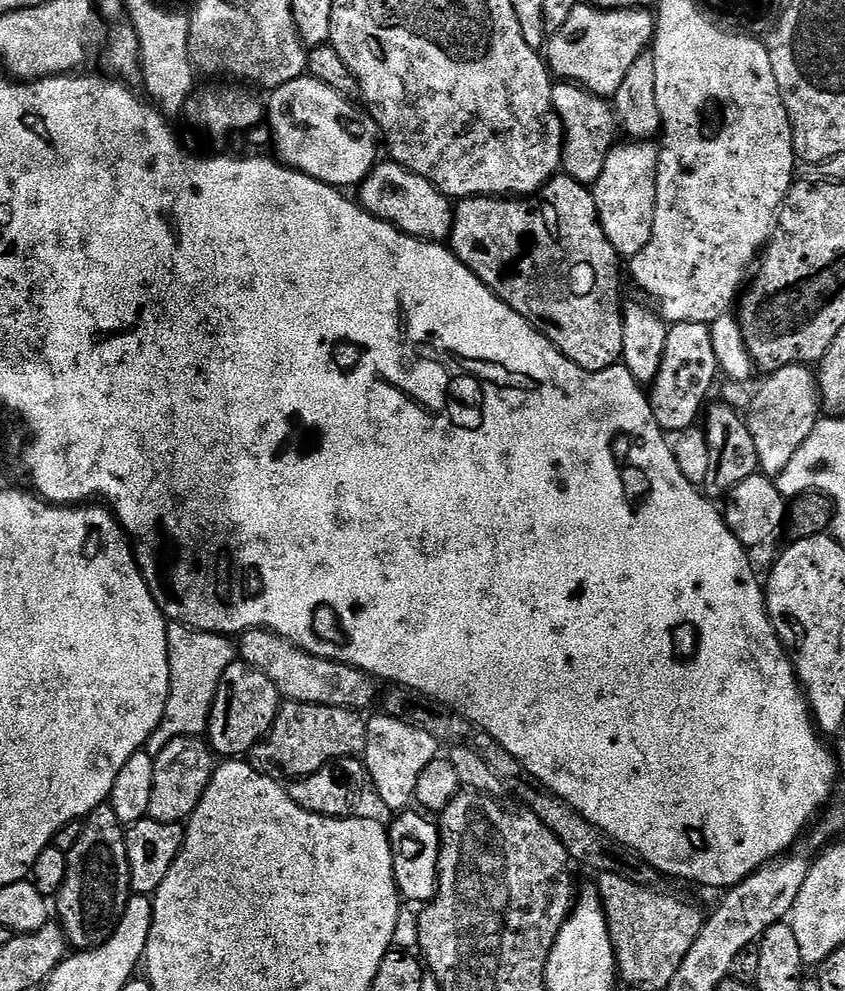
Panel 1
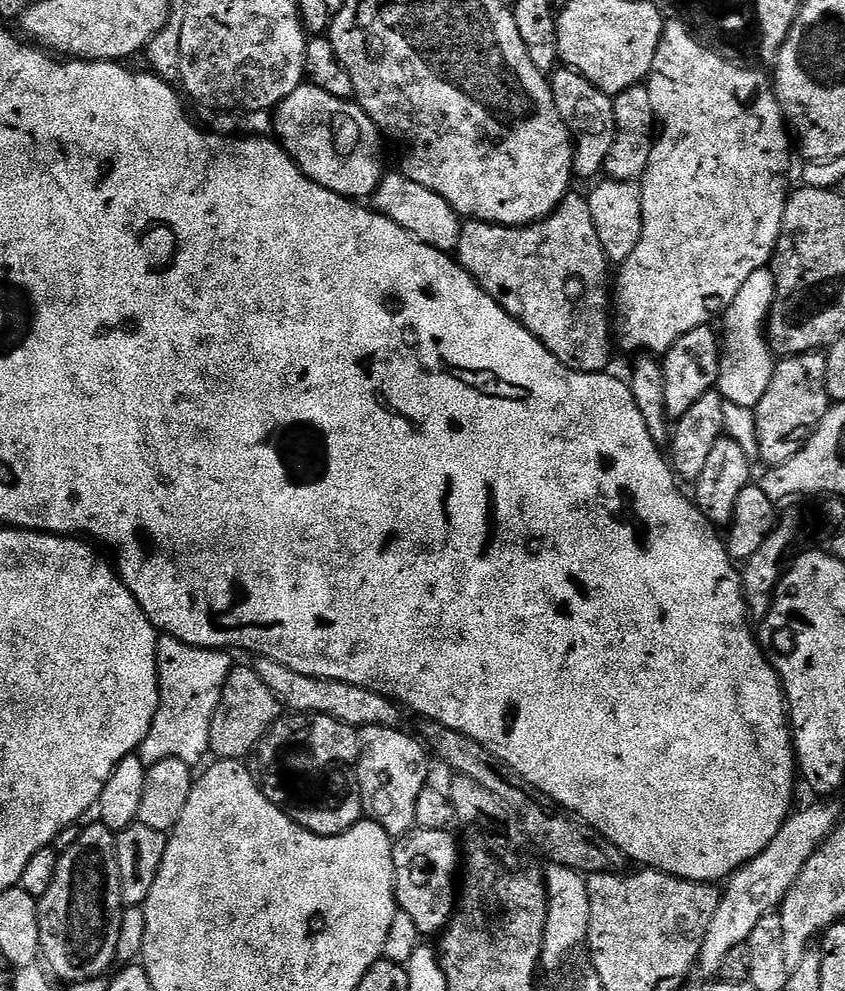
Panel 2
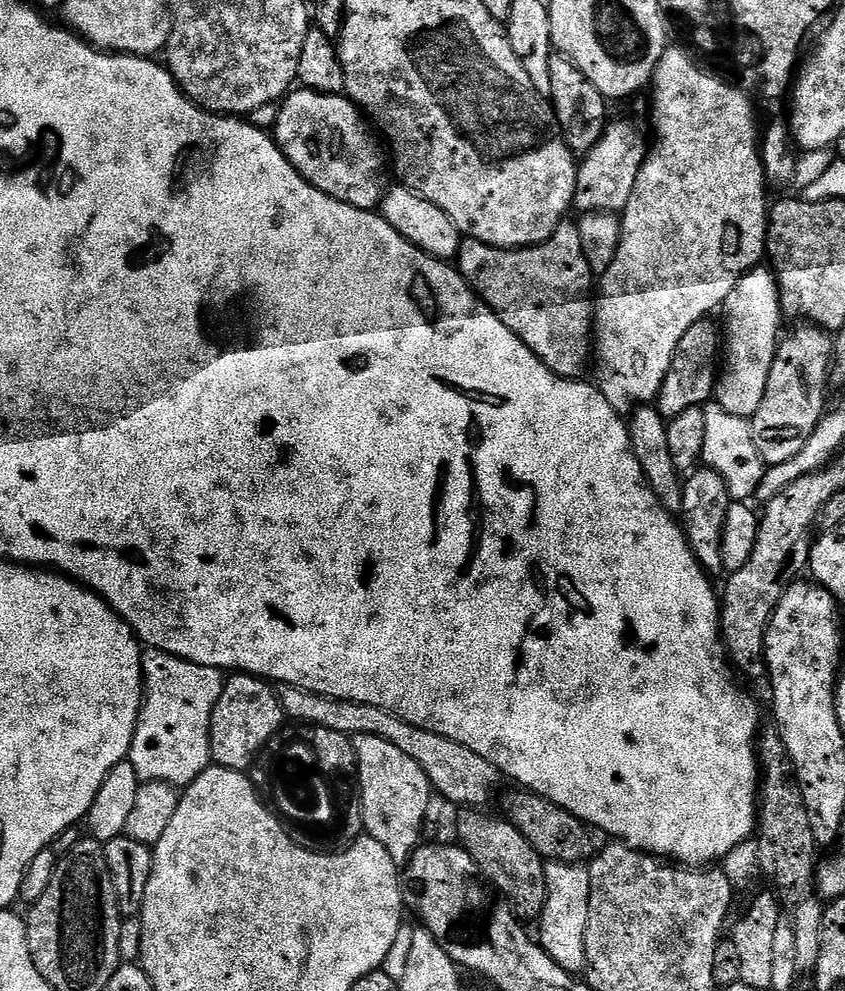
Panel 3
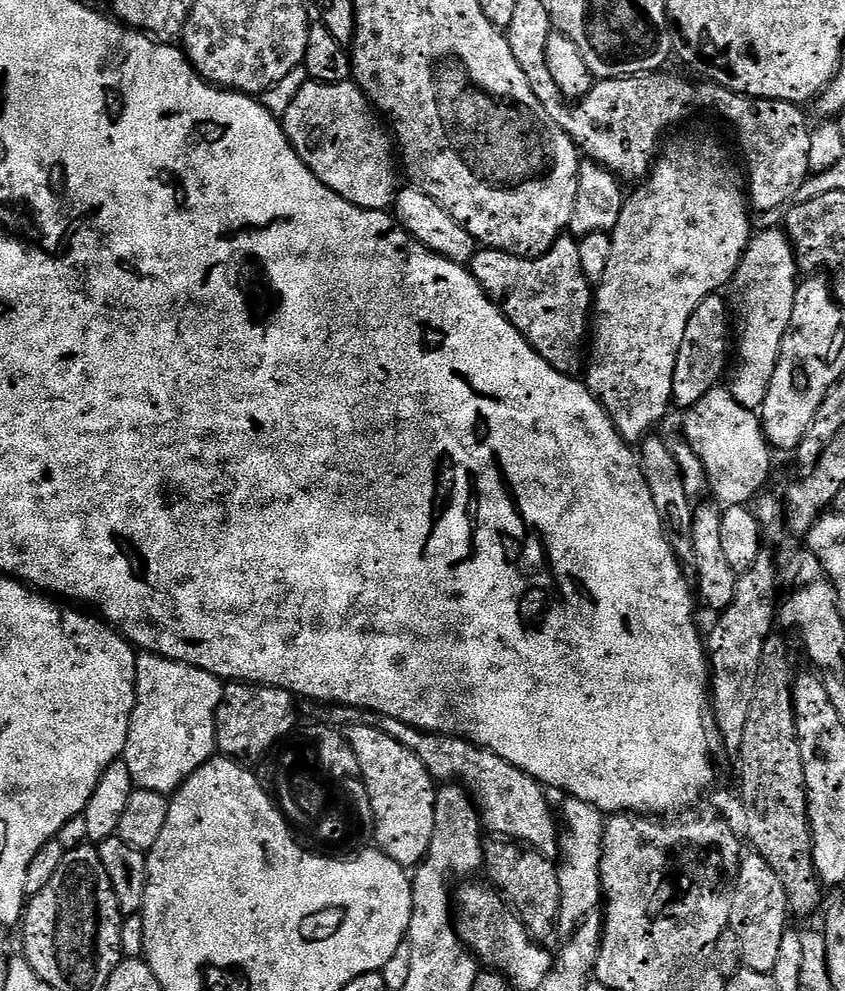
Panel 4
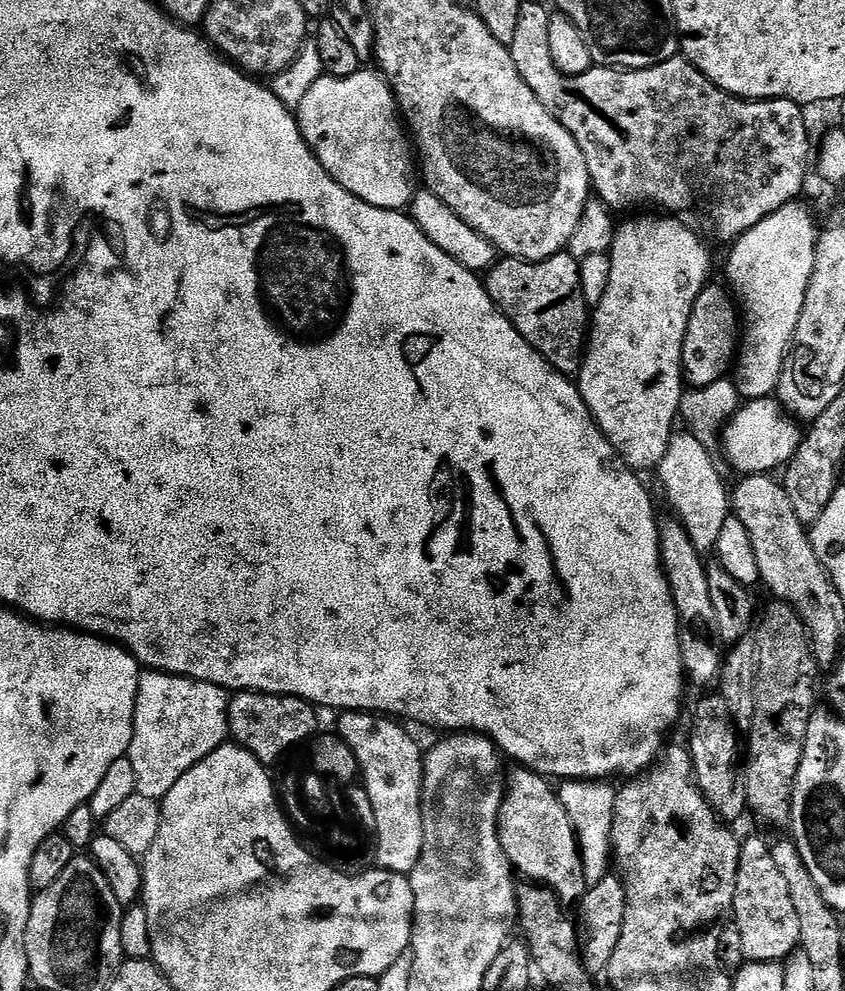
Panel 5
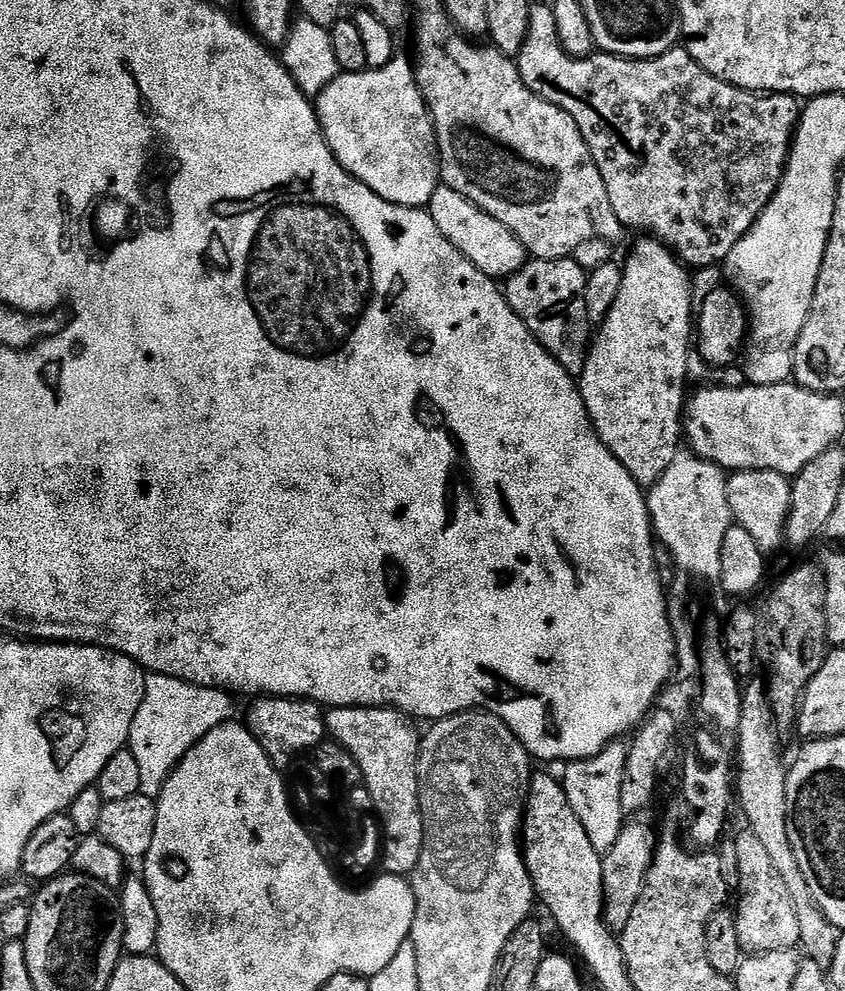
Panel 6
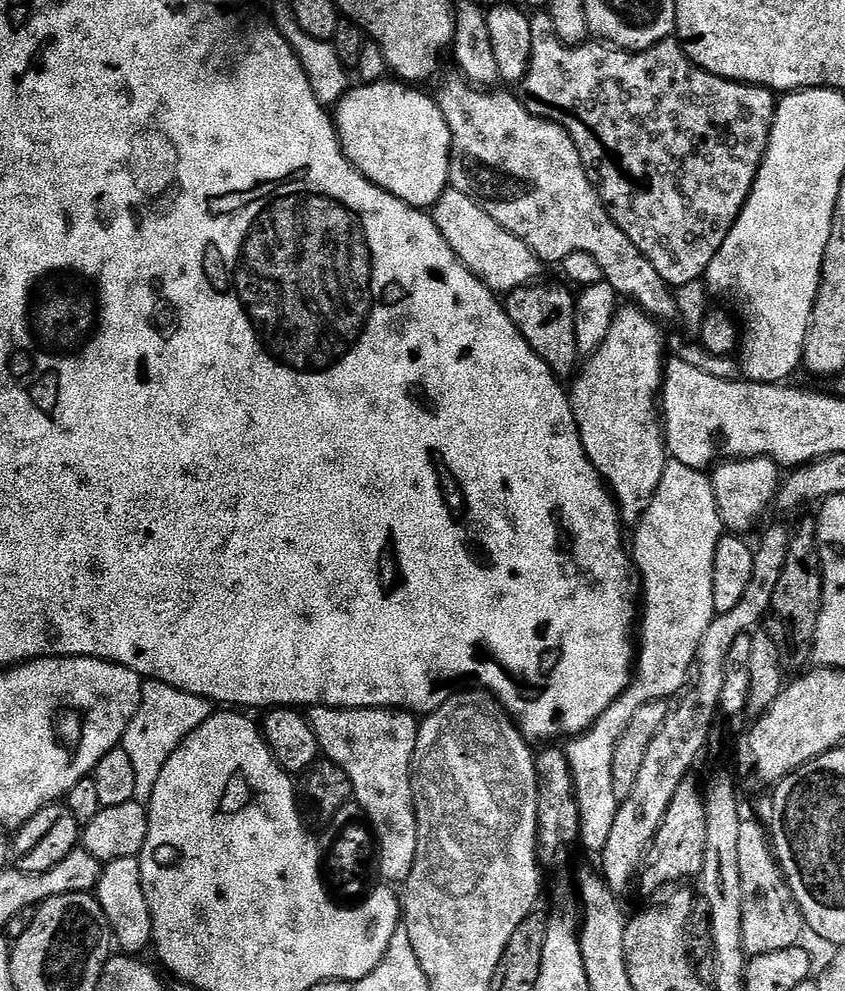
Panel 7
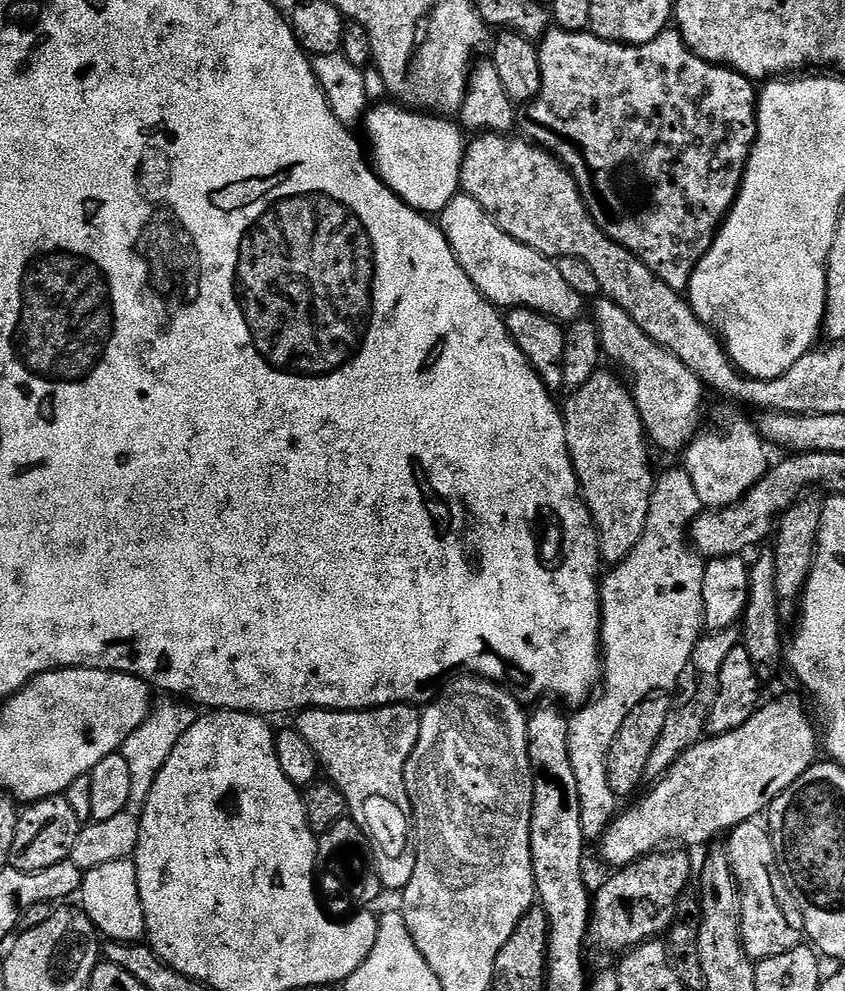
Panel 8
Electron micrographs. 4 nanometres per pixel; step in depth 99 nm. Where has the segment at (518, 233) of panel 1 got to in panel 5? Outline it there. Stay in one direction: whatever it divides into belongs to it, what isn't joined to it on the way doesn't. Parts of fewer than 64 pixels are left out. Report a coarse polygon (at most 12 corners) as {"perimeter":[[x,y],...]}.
{"perimeter":[[504,260],[488,296],[556,372],[584,361],[580,261]]}

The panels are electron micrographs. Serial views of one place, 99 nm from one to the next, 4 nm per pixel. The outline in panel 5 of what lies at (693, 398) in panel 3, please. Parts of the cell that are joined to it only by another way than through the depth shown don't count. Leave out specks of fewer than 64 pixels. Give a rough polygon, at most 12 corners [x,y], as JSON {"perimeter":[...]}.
{"perimeter":[[712,282],[690,310],[685,381],[708,387],[733,371],[742,320]]}

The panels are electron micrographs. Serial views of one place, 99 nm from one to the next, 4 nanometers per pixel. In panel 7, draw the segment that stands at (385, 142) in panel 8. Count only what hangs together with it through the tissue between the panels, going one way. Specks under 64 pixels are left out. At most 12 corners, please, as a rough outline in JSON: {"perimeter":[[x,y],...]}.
{"perimeter":[[395,78],[347,91],[348,160],[409,209],[449,187],[450,126]]}

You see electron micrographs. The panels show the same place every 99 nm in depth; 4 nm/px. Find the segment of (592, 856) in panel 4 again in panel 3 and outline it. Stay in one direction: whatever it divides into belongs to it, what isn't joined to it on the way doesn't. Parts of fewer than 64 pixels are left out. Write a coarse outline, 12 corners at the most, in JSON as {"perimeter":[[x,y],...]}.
{"perimeter":[[549,861],[538,942],[563,969],[585,971],[592,878]]}

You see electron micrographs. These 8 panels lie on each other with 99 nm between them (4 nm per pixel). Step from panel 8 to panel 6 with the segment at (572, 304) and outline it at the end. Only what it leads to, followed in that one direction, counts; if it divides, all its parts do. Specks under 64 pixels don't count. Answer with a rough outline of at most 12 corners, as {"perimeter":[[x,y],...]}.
{"perimeter":[[436,187],[431,223],[475,269],[524,267],[520,239],[453,188]]}

